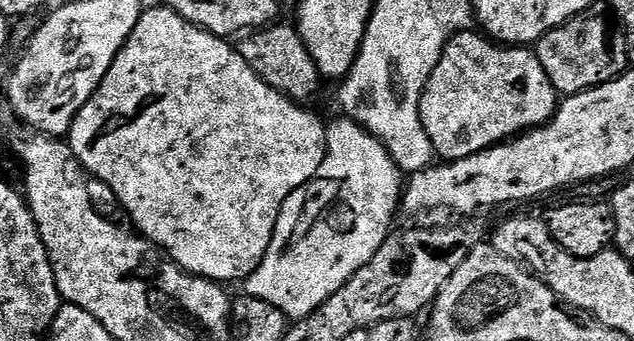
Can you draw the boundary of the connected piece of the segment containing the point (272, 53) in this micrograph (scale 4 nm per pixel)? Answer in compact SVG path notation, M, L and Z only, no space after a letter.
M277 21L245 34L240 41L238 50L246 65L250 65L250 69L254 69L254 73L258 73L258 77L262 77L262 81L275 91L281 91L301 105L307 104L307 99L319 93L322 76L314 57L310 57L310 49L306 49L303 34L297 28L295 31L290 24Z

